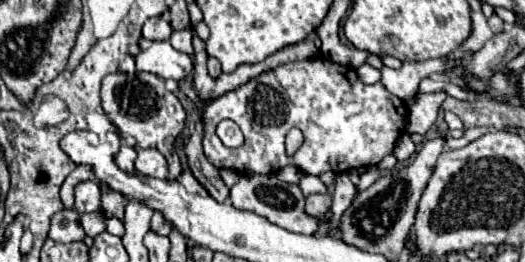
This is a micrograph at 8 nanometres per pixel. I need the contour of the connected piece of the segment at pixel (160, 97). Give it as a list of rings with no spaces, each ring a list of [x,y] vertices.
[[[134,72],[134,74],[108,74],[102,80],[102,108],[106,110],[106,116],[114,124],[120,136],[132,136],[140,148],[156,148],[164,154],[170,168],[170,180],[174,180],[180,172],[180,160],[174,148],[176,136],[182,132],[186,124],[186,112],[178,98],[164,86],[164,80],[160,80],[154,74],[148,72]]]

